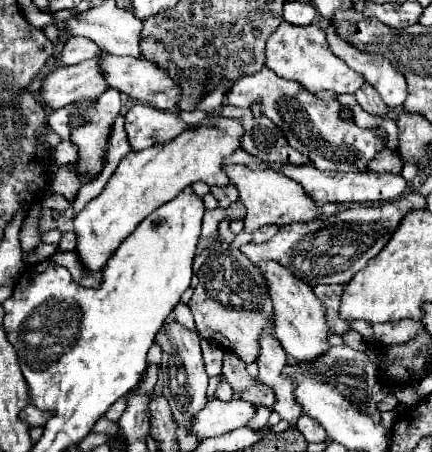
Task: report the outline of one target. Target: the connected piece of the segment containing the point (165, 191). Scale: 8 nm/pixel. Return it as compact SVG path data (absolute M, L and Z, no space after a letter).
M211 116L197 130L187 130L173 142L157 144L141 152L129 152L109 178L103 192L93 198L75 218L77 256L85 272L101 272L117 246L145 220L153 210L173 200L185 186L203 180L209 186L229 186L229 176L221 170L223 158L233 154L243 136L241 122L223 116Z

